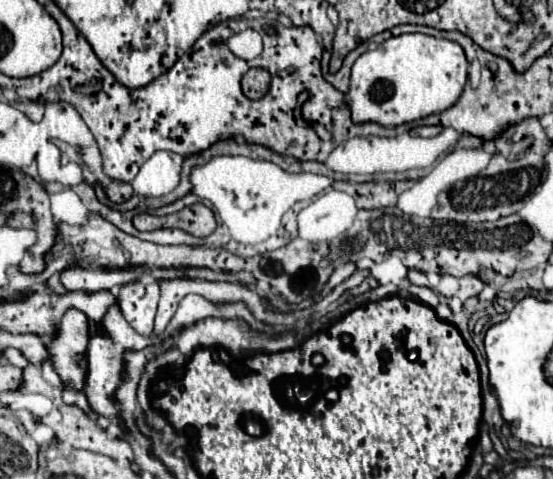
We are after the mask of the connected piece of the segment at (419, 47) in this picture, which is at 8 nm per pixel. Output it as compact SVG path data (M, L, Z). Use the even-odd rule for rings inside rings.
M423 33L391 37L365 51L351 69L349 109L353 123L379 123L383 127L403 125L451 107L467 81L467 57L455 41Z

